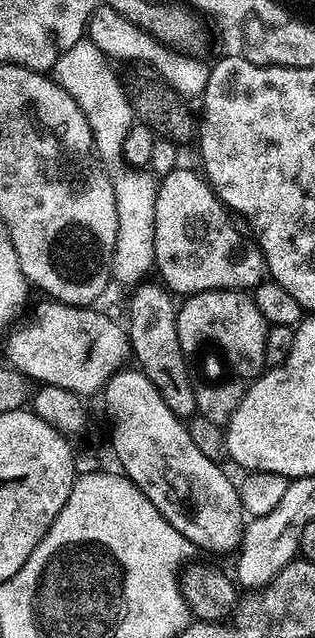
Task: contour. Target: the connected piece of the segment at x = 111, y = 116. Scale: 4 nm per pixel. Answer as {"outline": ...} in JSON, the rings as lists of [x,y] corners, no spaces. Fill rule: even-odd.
{"outline":[[[83,37],[78,43],[71,45],[71,49],[61,52],[51,75],[63,90],[71,93],[75,105],[83,109],[89,128],[93,131],[96,158],[101,158],[100,162],[108,168],[107,174],[115,189],[119,229],[117,250],[113,253],[113,279],[116,282],[137,285],[155,267],[155,201],[159,183],[156,178],[153,180],[148,175],[148,170],[128,166],[121,158],[123,137],[127,137],[127,133],[133,128],[135,116],[130,92],[121,88],[112,66],[114,64],[109,56],[104,55],[89,38]]]}

